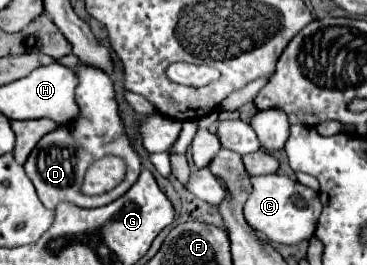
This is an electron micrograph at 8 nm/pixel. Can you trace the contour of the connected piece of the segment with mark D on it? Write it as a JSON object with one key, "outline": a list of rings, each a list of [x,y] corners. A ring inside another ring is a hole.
{"outline":[[[83,62],[73,66],[73,72],[79,78],[79,84],[75,90],[75,102],[79,106],[79,116],[61,124],[57,130],[45,134],[45,138],[41,138],[41,142],[37,142],[37,146],[31,150],[31,154],[25,162],[25,172],[27,172],[29,180],[33,182],[39,200],[43,202],[45,208],[51,208],[51,210],[61,202],[109,204],[109,202],[117,200],[119,196],[123,196],[135,184],[139,170],[141,170],[139,156],[133,152],[133,148],[123,132],[123,124],[121,124],[117,102],[115,102],[113,82],[107,76],[107,72],[101,72],[95,66],[85,66]],[[103,156],[119,156],[125,160],[125,166],[127,166],[125,180],[121,184],[117,184],[113,190],[109,190],[107,194],[87,196],[81,192],[85,172],[87,172],[89,164],[93,164],[95,160],[99,160]]]}

